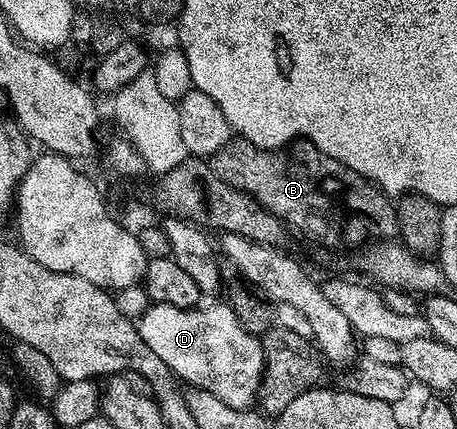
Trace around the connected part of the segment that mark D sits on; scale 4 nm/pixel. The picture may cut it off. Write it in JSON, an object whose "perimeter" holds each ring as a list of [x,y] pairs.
{"perimeter":[[[221,302],[211,305],[210,308],[205,307],[180,308],[170,304],[150,303],[146,311],[135,320],[139,338],[143,338],[143,342],[147,342],[147,346],[151,346],[151,350],[155,350],[155,354],[159,354],[163,362],[167,362],[167,366],[177,375],[179,381],[192,388],[202,388],[215,394],[215,398],[227,402],[227,406],[252,409],[258,403],[257,391],[265,369],[261,341],[241,325],[228,303]]]}

